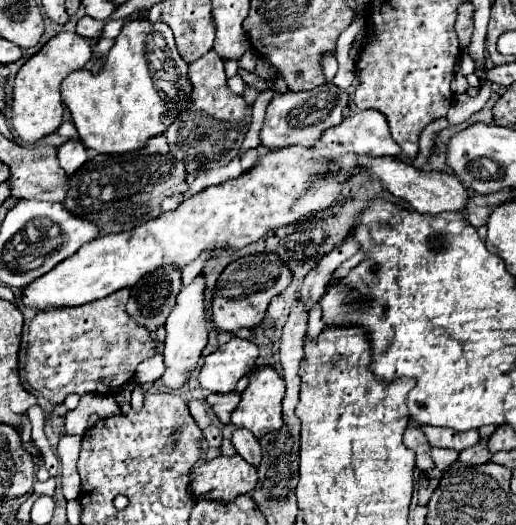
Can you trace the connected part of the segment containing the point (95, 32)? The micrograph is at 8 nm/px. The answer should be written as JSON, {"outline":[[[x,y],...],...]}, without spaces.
{"outline":[[[83,17],[79,23],[77,23],[77,33],[83,35],[83,37],[101,37],[103,33],[103,27],[105,27],[105,21],[97,21],[97,19],[91,19],[91,17]]]}

